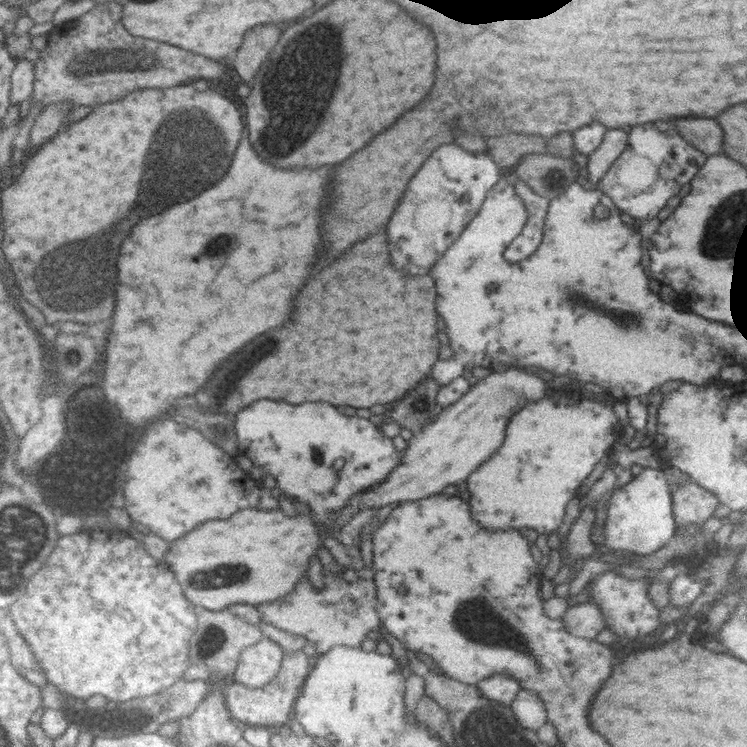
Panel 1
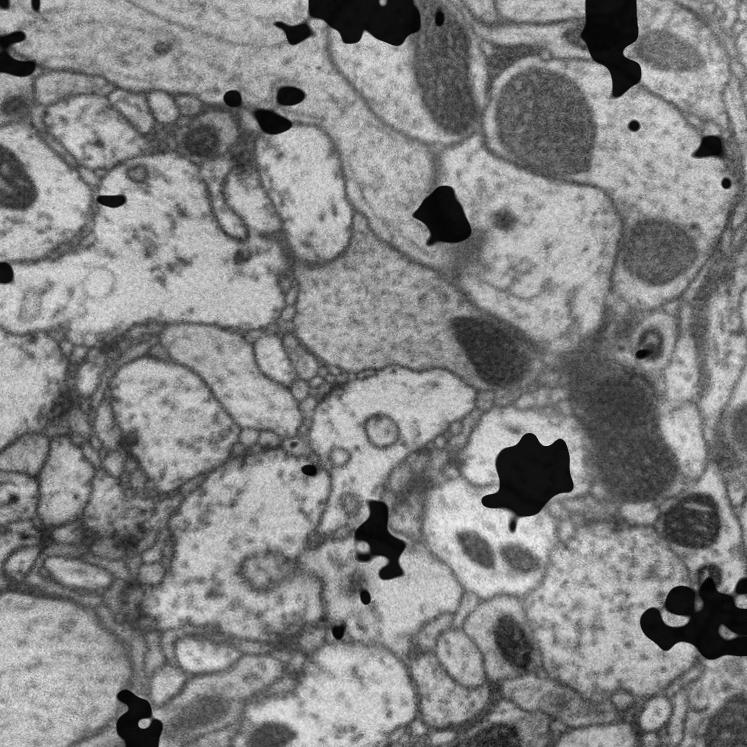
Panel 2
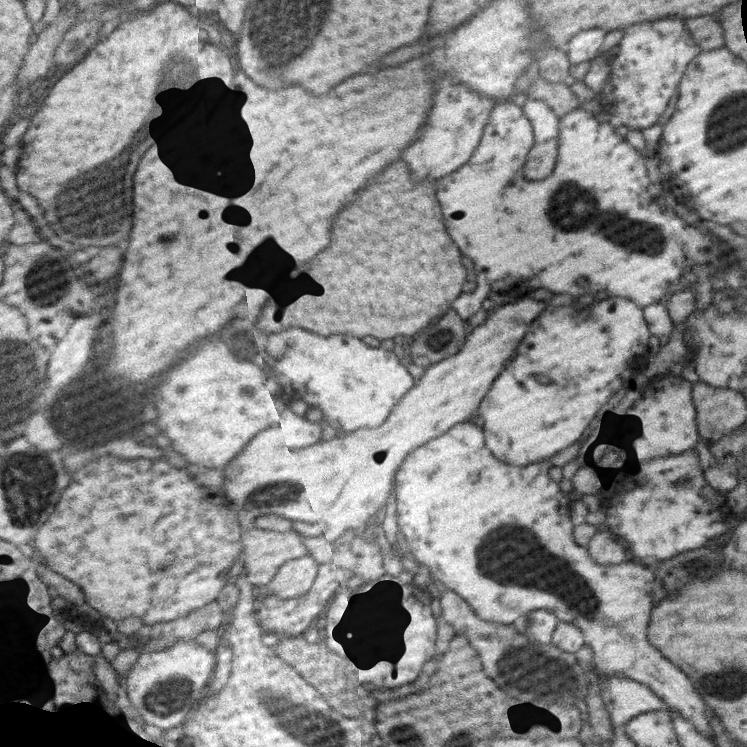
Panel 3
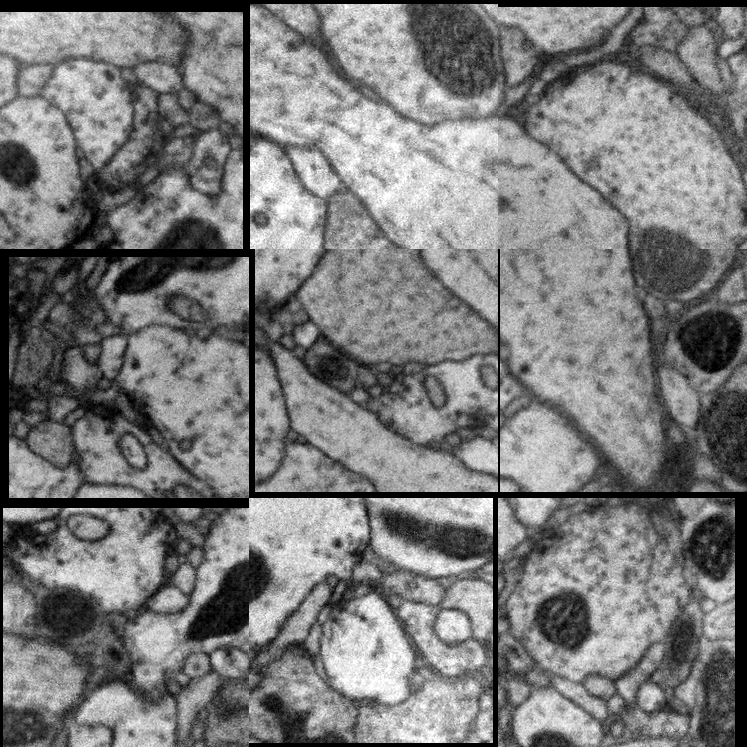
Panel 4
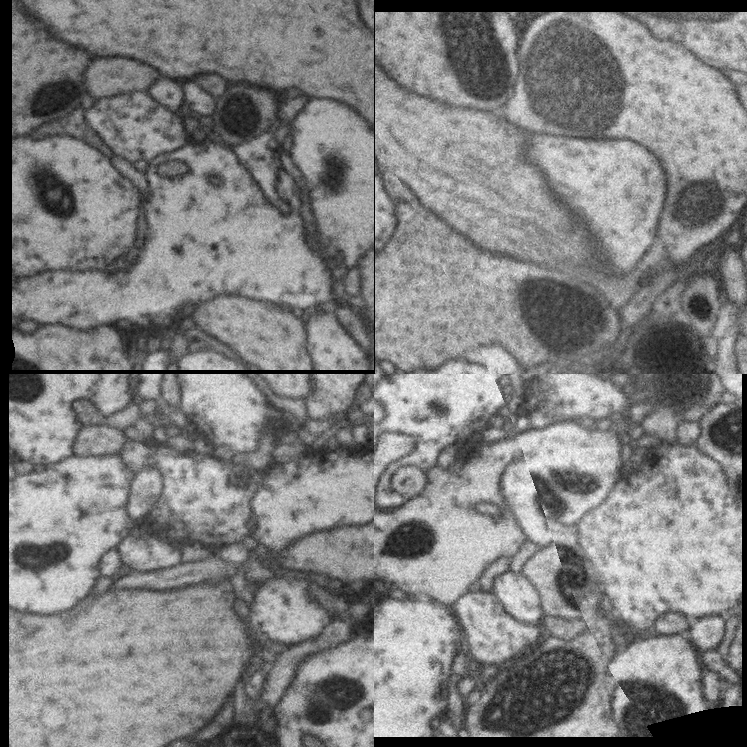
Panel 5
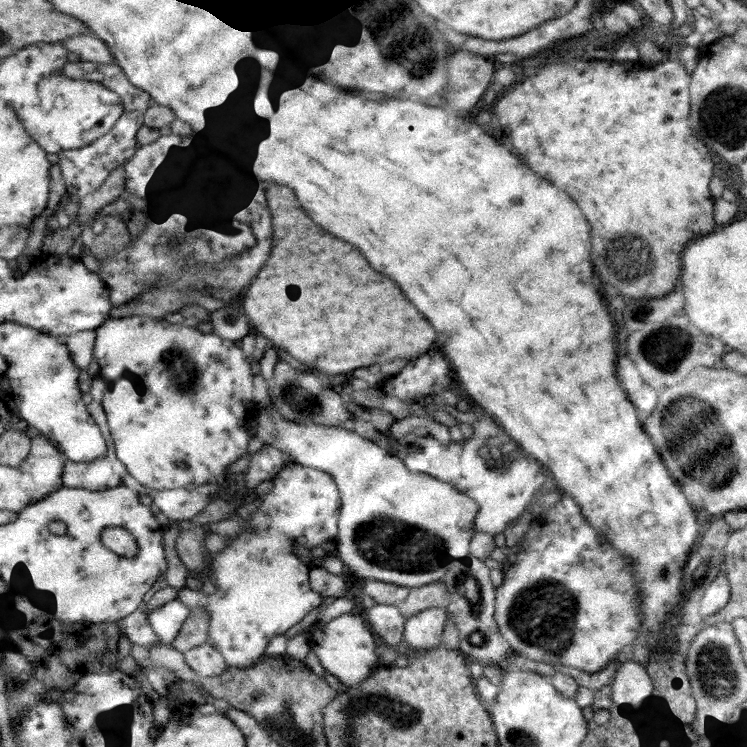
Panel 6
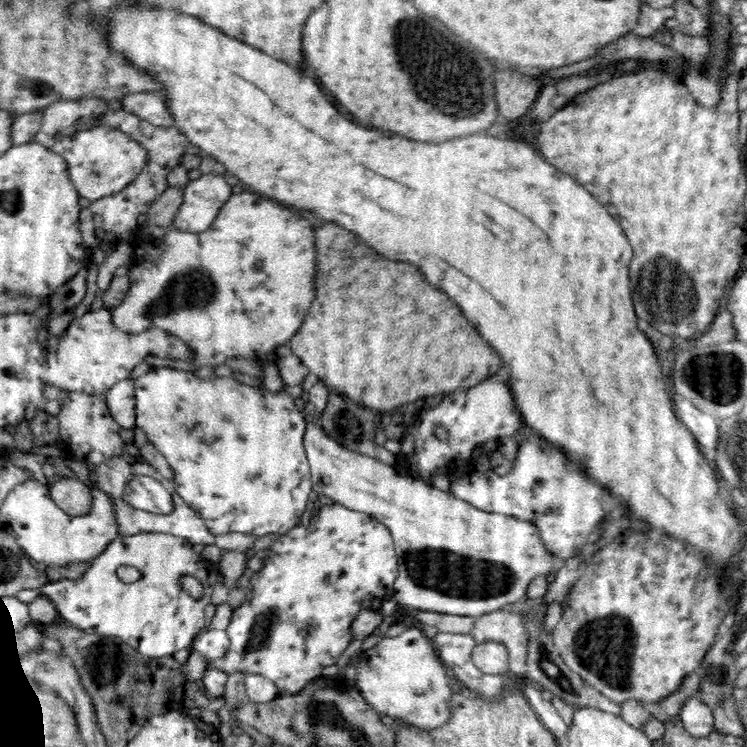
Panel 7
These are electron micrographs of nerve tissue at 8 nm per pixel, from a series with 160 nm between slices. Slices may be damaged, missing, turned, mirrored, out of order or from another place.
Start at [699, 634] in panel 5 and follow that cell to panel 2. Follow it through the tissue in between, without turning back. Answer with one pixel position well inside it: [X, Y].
[655, 715]

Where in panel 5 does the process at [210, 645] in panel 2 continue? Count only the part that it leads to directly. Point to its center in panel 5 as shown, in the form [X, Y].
[284, 609]

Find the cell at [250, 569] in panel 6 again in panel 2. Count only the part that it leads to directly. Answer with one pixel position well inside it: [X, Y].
[264, 500]

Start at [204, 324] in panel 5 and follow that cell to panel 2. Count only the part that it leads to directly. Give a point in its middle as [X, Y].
[226, 359]

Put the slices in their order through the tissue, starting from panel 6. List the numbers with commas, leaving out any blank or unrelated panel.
6, 7, 4, 3, 1, 2, 5

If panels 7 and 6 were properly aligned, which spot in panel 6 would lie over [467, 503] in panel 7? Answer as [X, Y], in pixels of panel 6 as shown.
[422, 469]

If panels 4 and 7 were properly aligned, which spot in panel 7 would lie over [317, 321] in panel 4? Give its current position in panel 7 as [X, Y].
[328, 373]

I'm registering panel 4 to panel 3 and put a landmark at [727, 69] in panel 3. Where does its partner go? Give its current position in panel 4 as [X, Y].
[24, 119]

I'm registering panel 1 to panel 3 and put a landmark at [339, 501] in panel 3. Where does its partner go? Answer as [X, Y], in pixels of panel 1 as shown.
[299, 561]

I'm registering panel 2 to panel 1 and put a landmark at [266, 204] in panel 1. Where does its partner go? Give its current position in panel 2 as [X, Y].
[458, 174]

